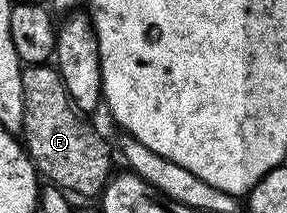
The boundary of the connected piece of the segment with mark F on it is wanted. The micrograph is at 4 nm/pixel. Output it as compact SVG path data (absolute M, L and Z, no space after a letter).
M47 64L22 69L22 143L38 173L65 192L98 197L112 175L111 148L96 130L81 119L58 71Z

